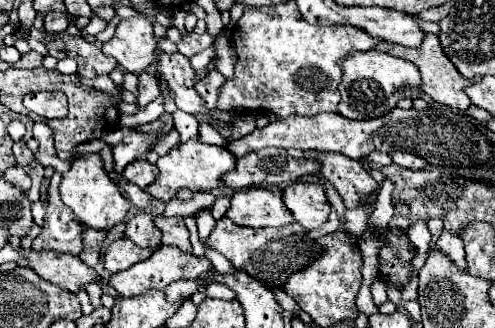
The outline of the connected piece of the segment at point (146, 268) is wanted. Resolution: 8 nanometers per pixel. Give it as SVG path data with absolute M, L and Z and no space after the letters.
M161 246L157 252L153 252L153 256L141 264L135 264L133 268L127 268L125 272L117 272L111 274L111 278L107 280L107 284L123 298L131 298L131 296L139 296L143 294L143 290L163 290L167 284L175 282L175 280L195 280L199 278L199 274L207 272L211 268L211 262L207 258L197 258L193 254L185 256L183 252L175 252L175 248L165 248Z

